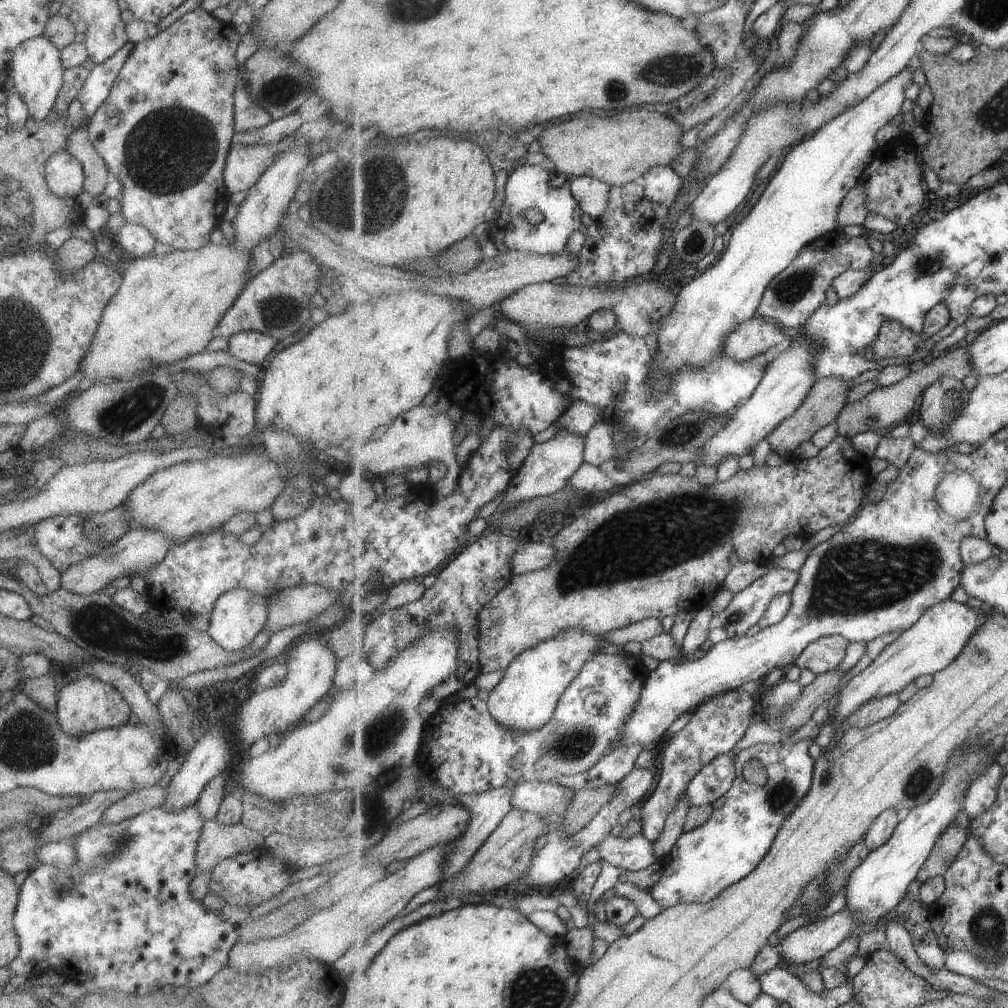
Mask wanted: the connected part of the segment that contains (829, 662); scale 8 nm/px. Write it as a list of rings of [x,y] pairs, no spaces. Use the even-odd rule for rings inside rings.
[[[841,635],[818,638],[801,653],[795,664],[800,668],[808,668],[816,675],[827,673],[841,664],[848,643],[851,641]]]

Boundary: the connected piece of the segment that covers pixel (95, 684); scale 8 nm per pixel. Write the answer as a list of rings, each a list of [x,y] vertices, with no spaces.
[[[71,676],[68,683],[56,693],[55,720],[59,728],[69,736],[81,736],[94,730],[113,729],[127,724],[129,706],[113,686],[99,682],[91,676]]]

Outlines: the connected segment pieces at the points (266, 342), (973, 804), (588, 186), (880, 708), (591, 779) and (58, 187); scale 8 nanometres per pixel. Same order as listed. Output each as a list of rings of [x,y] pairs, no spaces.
[[[241,331],[228,338],[227,352],[241,362],[261,365],[265,356],[273,350],[276,340],[260,332]]]
[[[993,762],[987,772],[975,780],[973,786],[969,788],[967,798],[964,800],[964,810],[971,819],[975,819],[981,814],[985,814],[993,804],[997,802],[998,790],[1002,781],[1003,766],[999,762]]]
[[[581,175],[569,180],[573,194],[580,202],[583,213],[593,220],[601,218],[603,212],[609,210],[609,196],[612,185],[595,176]]]
[[[890,694],[883,698],[873,698],[872,701],[865,702],[856,713],[853,713],[853,716],[849,718],[849,726],[867,728],[876,722],[893,716],[901,704],[899,694]]]
[[[641,744],[621,746],[605,755],[592,769],[576,775],[555,777],[553,781],[577,790],[605,788],[607,784],[619,784],[633,772],[639,754],[646,749]]]
[[[65,149],[47,160],[44,179],[57,198],[75,198],[83,192],[84,174],[80,162]]]

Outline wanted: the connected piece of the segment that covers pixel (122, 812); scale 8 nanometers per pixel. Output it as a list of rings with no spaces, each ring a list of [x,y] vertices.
[[[157,784],[127,793],[105,809],[105,812],[101,814],[100,822],[103,824],[117,824],[121,820],[127,820],[146,810],[151,810],[151,808],[158,808],[161,806],[161,802],[165,800],[166,791]]]

